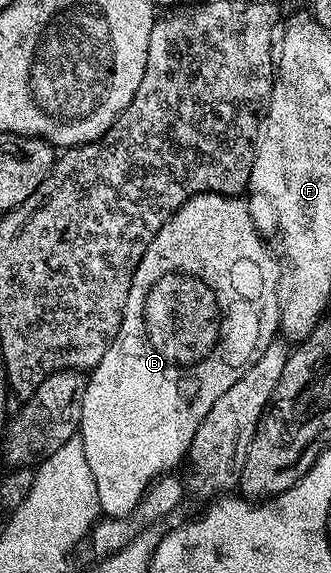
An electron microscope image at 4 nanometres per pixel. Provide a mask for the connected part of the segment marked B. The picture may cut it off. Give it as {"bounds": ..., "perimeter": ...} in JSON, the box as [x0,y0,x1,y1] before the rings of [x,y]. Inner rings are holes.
{"bounds":[78,193,281,519],"perimeter":[[[210,193],[206,195],[194,195],[188,203],[181,205],[181,209],[177,209],[172,215],[171,220],[163,226],[157,233],[157,237],[153,237],[153,241],[149,245],[149,249],[145,249],[145,253],[141,257],[141,261],[137,265],[137,269],[133,273],[133,281],[129,285],[129,301],[125,301],[125,313],[123,314],[123,320],[121,321],[121,329],[117,333],[117,337],[113,337],[113,341],[109,345],[109,349],[105,349],[105,357],[101,357],[101,361],[95,368],[87,375],[87,388],[85,389],[85,397],[81,401],[81,421],[79,422],[78,438],[83,443],[85,449],[85,461],[89,461],[89,469],[93,469],[93,481],[97,481],[97,501],[99,502],[100,512],[106,518],[109,519],[125,519],[128,515],[133,514],[137,509],[139,502],[143,500],[144,495],[151,487],[152,483],[156,479],[160,479],[161,476],[176,470],[175,466],[182,464],[187,458],[187,451],[191,447],[193,437],[197,433],[197,429],[201,425],[201,421],[205,421],[205,413],[209,413],[209,409],[216,404],[219,397],[224,396],[226,392],[234,384],[237,379],[245,373],[248,366],[251,363],[255,363],[269,344],[277,339],[280,334],[279,329],[279,305],[281,302],[281,263],[278,258],[266,247],[264,236],[259,234],[258,229],[253,225],[253,217],[249,213],[247,208],[247,200],[243,197],[236,197],[233,195],[212,195]]]}

